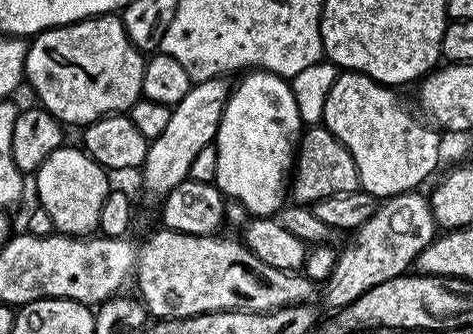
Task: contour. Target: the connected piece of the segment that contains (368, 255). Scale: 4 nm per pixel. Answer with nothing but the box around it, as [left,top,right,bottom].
[328,191,439,309]

